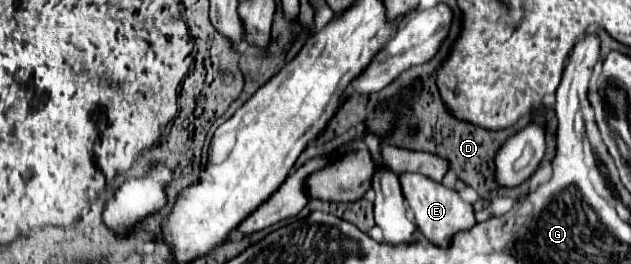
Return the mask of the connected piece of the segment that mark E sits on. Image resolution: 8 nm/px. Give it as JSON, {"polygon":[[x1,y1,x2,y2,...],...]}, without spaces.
{"polygon":[[402,172,400,176,400,186,402,186,402,194,414,214,416,226,418,230,424,234,424,238,440,248,448,248,450,238,466,228,472,228,476,224,474,220,474,210,468,202,464,202,456,190,448,190,442,184,422,176,422,174,410,174,410,172]]}

